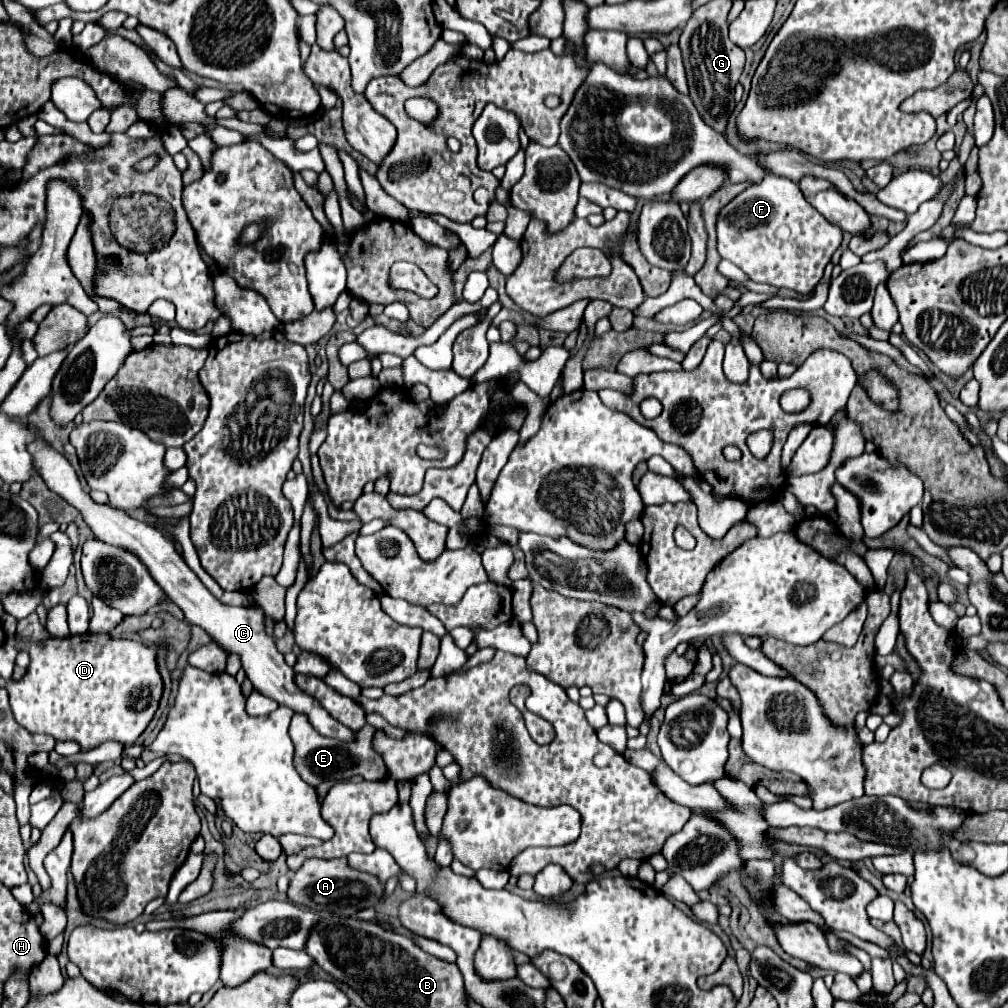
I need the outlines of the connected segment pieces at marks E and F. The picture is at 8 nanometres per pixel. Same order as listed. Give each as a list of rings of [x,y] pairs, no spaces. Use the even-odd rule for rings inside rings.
[[[296,713],[290,725],[290,737],[294,741],[296,749],[296,769],[304,777],[304,781],[312,787],[318,787],[322,781],[346,781],[354,775],[362,775],[366,781],[382,781],[388,779],[388,769],[382,759],[382,755],[372,747],[372,737],[376,729],[372,725],[364,725],[360,731],[356,731],[354,741],[340,741],[334,737],[320,735],[306,715]]]
[[[766,175],[760,183],[750,185],[728,205],[724,205],[716,219],[716,235],[718,255],[740,267],[748,275],[748,279],[774,287],[786,287],[802,295],[808,295],[816,287],[816,283],[824,275],[824,267],[828,265],[832,253],[842,243],[840,227],[824,221],[824,217],[820,217],[820,213],[816,213],[816,209],[808,205],[794,181],[776,175]]]

